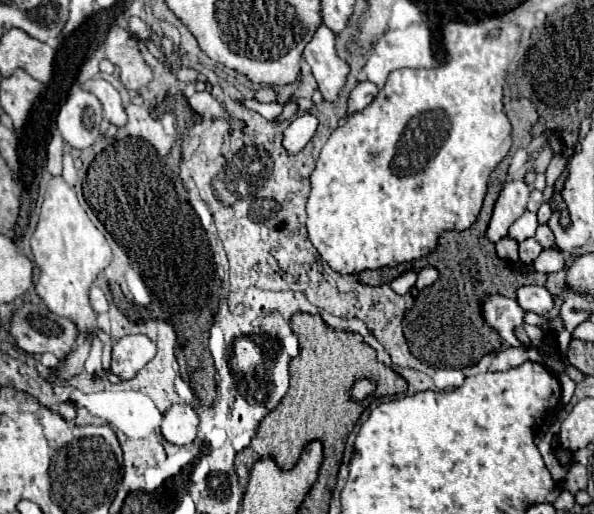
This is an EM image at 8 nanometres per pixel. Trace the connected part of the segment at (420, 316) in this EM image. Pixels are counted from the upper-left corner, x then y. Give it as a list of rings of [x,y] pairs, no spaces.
[[[520,98],[514,100],[510,104],[504,106],[510,122],[512,122],[512,138],[514,138],[514,148],[510,150],[510,156],[506,156],[496,170],[490,174],[490,182],[488,182],[488,194],[484,198],[484,206],[480,210],[478,220],[466,230],[466,232],[444,232],[438,240],[438,246],[434,252],[430,252],[428,256],[422,256],[418,260],[412,260],[408,264],[398,264],[398,266],[390,266],[390,268],[380,268],[380,270],[368,270],[368,272],[360,272],[358,278],[362,284],[370,284],[370,286],[380,286],[380,284],[388,284],[392,282],[396,276],[404,274],[406,270],[416,270],[420,272],[426,266],[436,266],[440,270],[440,278],[430,286],[420,291],[414,299],[414,306],[408,310],[402,320],[402,330],[406,336],[406,342],[410,346],[410,352],[426,366],[432,368],[466,368],[472,366],[476,362],[480,362],[484,358],[484,354],[490,354],[490,350],[498,350],[503,340],[500,334],[490,328],[482,314],[480,314],[480,298],[484,298],[486,294],[516,294],[516,288],[524,286],[524,284],[544,284],[546,282],[546,274],[518,274],[516,266],[500,260],[496,256],[496,248],[490,240],[486,240],[486,226],[494,208],[494,202],[504,186],[506,180],[506,172],[512,160],[512,154],[516,148],[528,146],[526,142],[532,140],[530,130],[532,124],[538,120],[536,108],[530,100]]]

